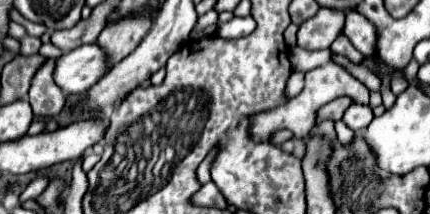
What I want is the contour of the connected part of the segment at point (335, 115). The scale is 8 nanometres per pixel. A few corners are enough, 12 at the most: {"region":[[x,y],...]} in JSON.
{"region":[[339,97],[317,111],[317,125],[339,121],[353,101]]}

